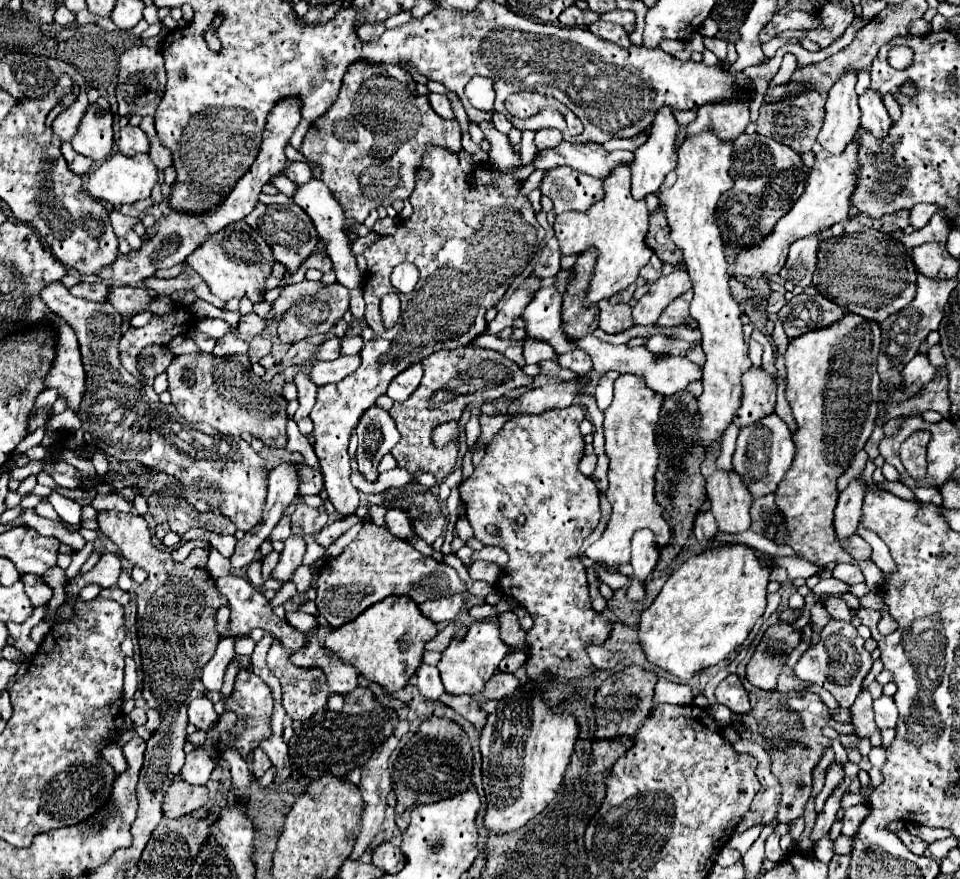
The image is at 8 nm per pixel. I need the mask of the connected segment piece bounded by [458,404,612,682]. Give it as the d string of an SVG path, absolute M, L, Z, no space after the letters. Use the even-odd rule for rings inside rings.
M580 404L568 406L564 410L546 410L542 414L512 414L488 444L482 462L474 468L474 474L458 486L466 506L466 518L474 528L476 540L486 546L500 546L508 552L510 560L502 568L496 588L518 600L534 618L534 628L526 636L526 644L530 648L526 672L532 680L538 680L544 672L562 682L572 682L588 674L594 670L594 666L584 646L602 644L612 630L610 622L590 606L586 568L578 558L582 542L592 534L600 520L598 488L590 478L578 472L578 462L584 456L584 440L578 424L584 420L584 416L586 410ZM522 514L526 516L526 522L518 524L516 518ZM490 524L498 528L498 534L486 532L486 526Z

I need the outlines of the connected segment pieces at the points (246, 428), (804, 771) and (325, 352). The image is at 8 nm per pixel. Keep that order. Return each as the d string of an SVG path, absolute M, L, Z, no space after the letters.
M212 352L180 354L174 356L166 374L172 404L184 420L192 424L206 422L220 434L228 436L250 432L254 438L262 440L270 448L284 448L288 400L274 390L272 382L264 382L262 376L256 376L252 372L248 352L222 358L214 356Z
M772 692L760 698L750 712L732 718L732 726L742 738L752 738L772 752L772 772L776 772L778 780L784 784L782 800L778 804L778 822L790 822L804 812L812 794L812 770L832 742L822 734L822 722L828 722L830 718L830 708L812 692Z
M330 336L326 342L320 344L320 348L316 352L316 358L318 360L336 360L340 356L340 342L342 342L342 338Z

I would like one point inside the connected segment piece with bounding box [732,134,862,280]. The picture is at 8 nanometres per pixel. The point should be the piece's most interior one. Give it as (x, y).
(827, 199)

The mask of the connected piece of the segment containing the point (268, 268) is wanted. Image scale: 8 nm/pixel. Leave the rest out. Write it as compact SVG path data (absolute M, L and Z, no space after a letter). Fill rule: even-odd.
M236 222L228 228L222 228L216 236L210 236L204 244L200 244L186 258L186 264L204 278L210 292L220 300L248 298L250 302L258 304L264 302L266 278L272 274L276 258L272 254L272 248L252 226L248 226L246 222Z

